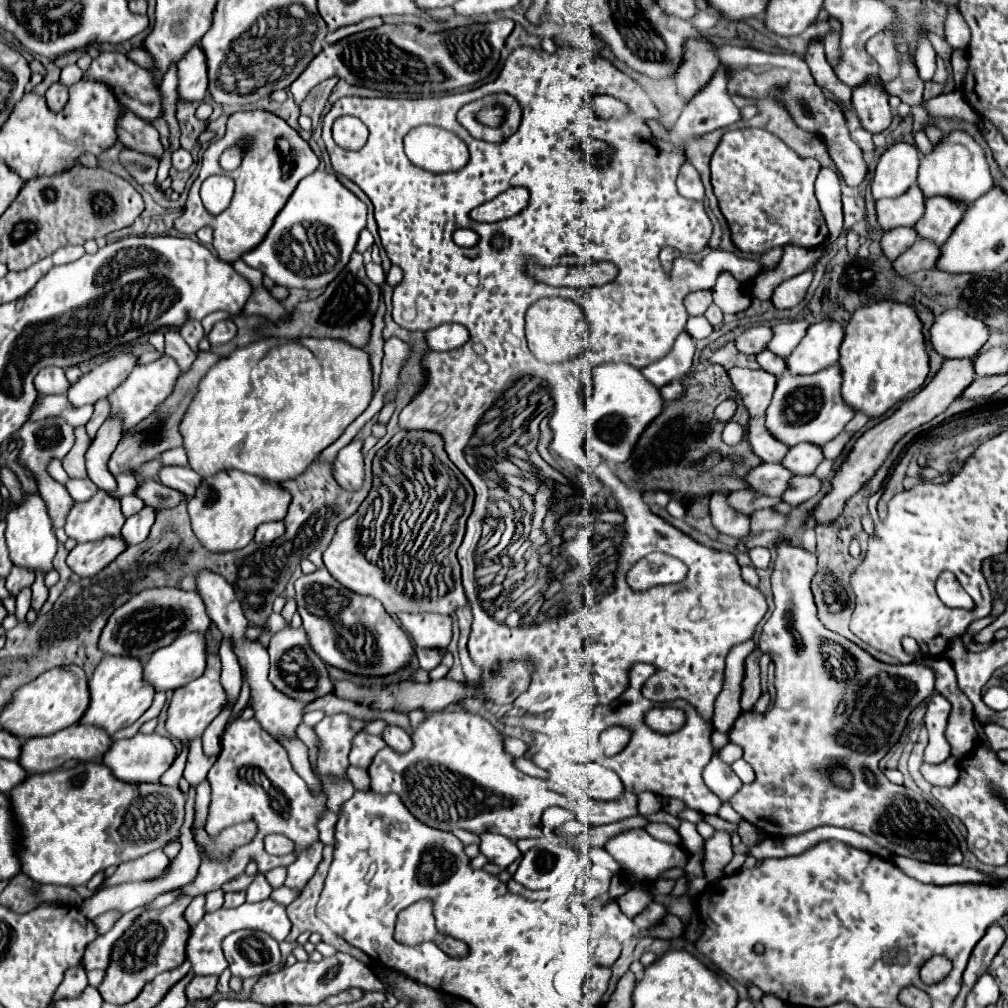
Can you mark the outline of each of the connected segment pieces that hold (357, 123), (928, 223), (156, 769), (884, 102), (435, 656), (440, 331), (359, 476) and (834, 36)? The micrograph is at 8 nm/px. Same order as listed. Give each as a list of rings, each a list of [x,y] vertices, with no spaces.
[[[340,116],[334,120],[332,126],[334,142],[344,148],[344,150],[360,150],[366,144],[368,138],[368,128],[364,126],[362,120],[354,116]]]
[[[942,196],[928,198],[924,216],[916,222],[914,230],[918,232],[920,238],[934,240],[934,244],[942,246],[944,240],[952,234],[952,230],[962,220],[964,210],[966,210],[966,206],[958,204],[954,200],[948,200]]]
[[[136,734],[128,740],[114,742],[108,752],[102,756],[102,762],[114,772],[114,776],[128,784],[142,784],[142,782],[158,782],[160,776],[170,768],[176,758],[176,748],[170,738],[158,734]]]
[[[866,82],[858,86],[852,94],[852,104],[864,130],[880,134],[890,126],[892,112],[888,106],[888,94],[878,82]]]
[[[416,648],[416,656],[418,656],[420,668],[426,670],[426,672],[440,664],[440,654],[438,654],[438,650],[432,650],[432,648]]]
[[[452,322],[452,324],[442,324],[434,330],[428,330],[426,340],[432,350],[444,352],[444,350],[454,350],[464,346],[470,340],[470,332],[466,326]]]
[[[354,438],[338,452],[338,458],[334,460],[334,478],[346,490],[358,490],[364,482],[364,458],[360,450],[362,440]]]
[[[832,32],[826,36],[824,40],[824,48],[826,48],[826,58],[828,58],[829,64],[834,67],[837,65],[840,58],[840,48],[839,48],[840,34]]]

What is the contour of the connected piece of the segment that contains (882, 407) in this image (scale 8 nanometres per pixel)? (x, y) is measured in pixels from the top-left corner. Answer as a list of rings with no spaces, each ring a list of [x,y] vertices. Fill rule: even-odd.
[[[880,300],[868,308],[858,308],[844,328],[840,368],[842,400],[868,418],[880,418],[898,402],[912,396],[928,376],[928,354],[922,322],[916,312],[894,300]]]

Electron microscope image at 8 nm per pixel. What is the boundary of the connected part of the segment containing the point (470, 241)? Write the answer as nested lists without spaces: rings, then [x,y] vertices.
[[[456,230],[454,232],[454,242],[458,246],[474,246],[478,242],[478,236],[472,232],[472,230]]]

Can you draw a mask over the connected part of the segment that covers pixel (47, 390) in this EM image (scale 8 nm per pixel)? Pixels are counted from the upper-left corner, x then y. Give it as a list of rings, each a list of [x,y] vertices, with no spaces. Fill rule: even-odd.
[[[50,366],[50,368],[42,368],[36,378],[34,378],[34,386],[40,394],[64,394],[70,388],[70,382],[64,374],[62,368]]]

